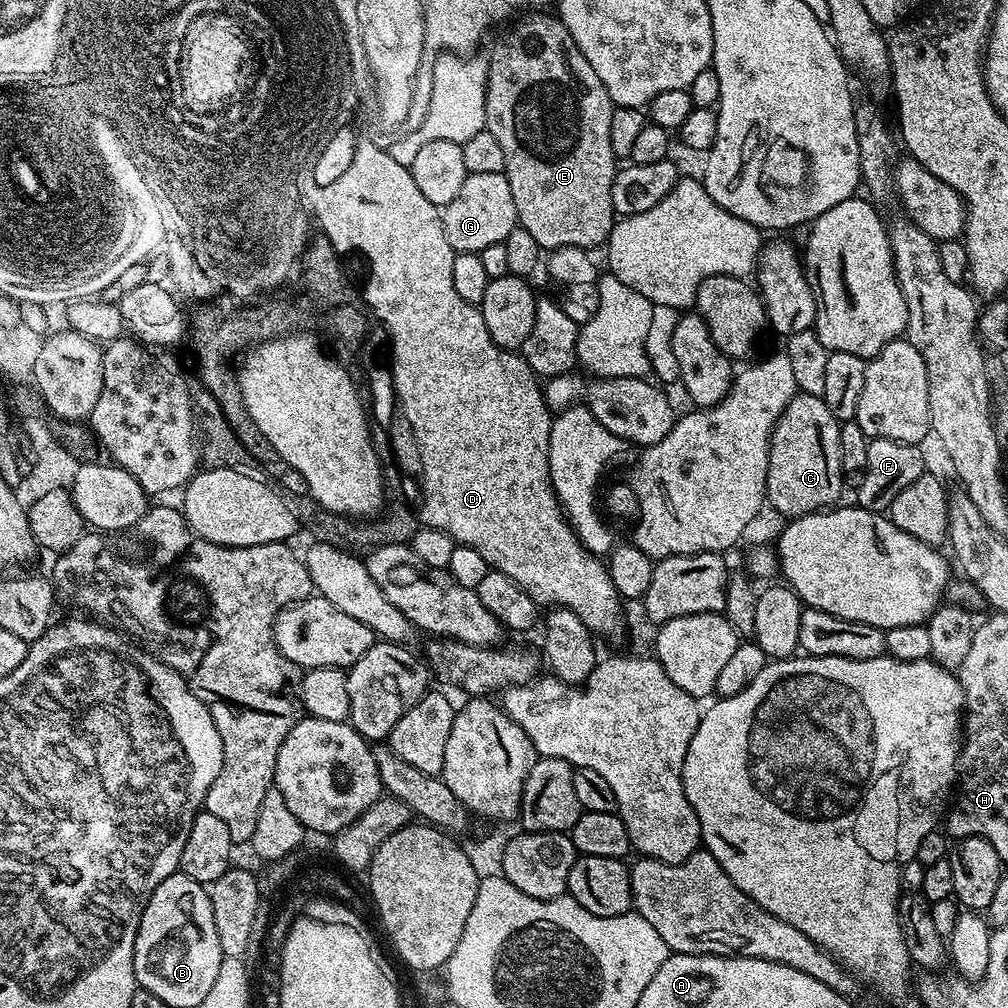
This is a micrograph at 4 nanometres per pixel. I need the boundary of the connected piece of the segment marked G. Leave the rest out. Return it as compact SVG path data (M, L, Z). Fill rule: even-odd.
M503 172L498 174L468 174L462 182L462 190L454 197L454 202L443 205L446 242L450 242L453 252L475 252L479 254L486 246L503 244L504 240L518 226L514 194L510 182Z

